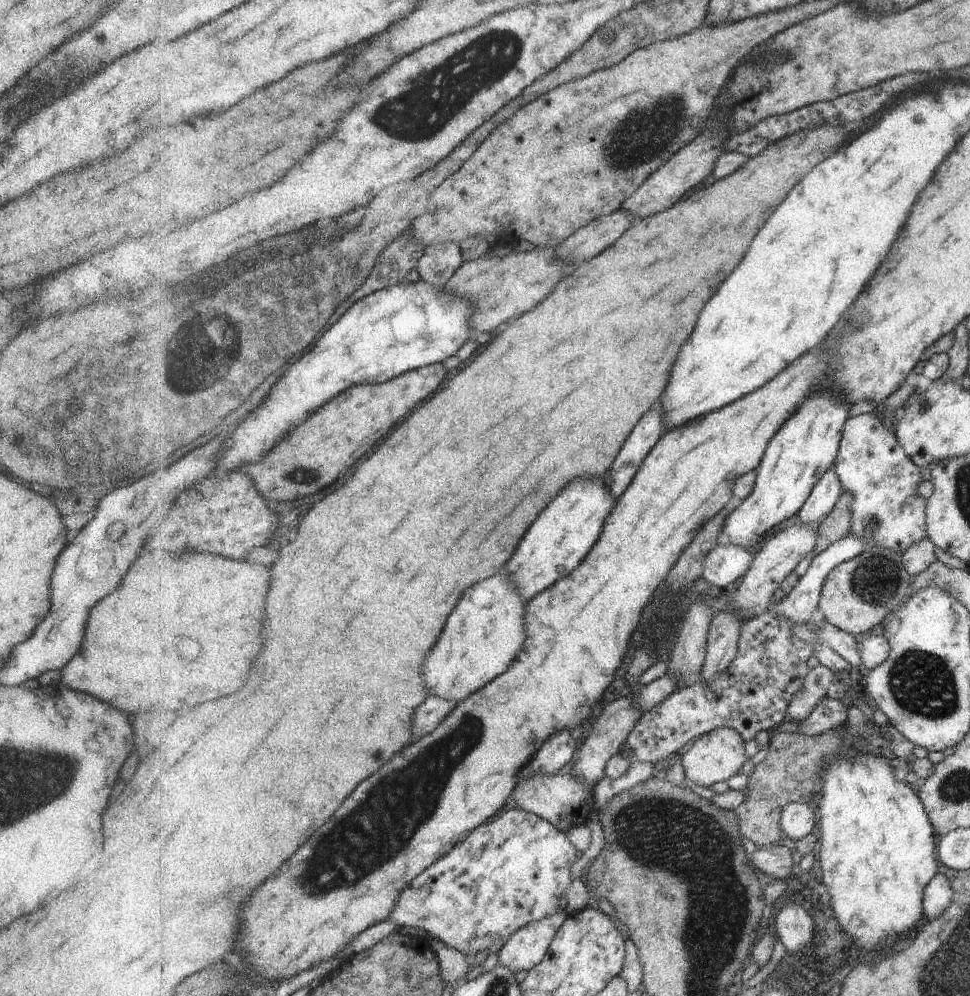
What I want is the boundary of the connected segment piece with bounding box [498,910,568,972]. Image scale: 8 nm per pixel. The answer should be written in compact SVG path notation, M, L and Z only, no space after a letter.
M560 910L553 916L531 922L517 930L498 953L498 962L509 966L513 972L533 970L543 963L555 936L562 929L568 915Z

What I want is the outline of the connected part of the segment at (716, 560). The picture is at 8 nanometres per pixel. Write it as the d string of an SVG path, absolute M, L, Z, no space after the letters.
M722 539L705 558L703 578L713 590L726 592L749 573L753 560L754 551Z

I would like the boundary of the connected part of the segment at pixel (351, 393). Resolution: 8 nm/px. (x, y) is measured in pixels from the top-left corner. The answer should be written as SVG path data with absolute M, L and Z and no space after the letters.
M433 364L401 374L384 384L355 384L339 394L335 402L323 406L319 414L311 414L307 426L299 424L299 430L295 428L291 438L285 438L287 442L281 440L259 462L245 464L243 472L255 482L259 494L270 506L278 503L277 500L285 502L311 496L325 488L325 480L335 482L339 476L345 476L351 466L365 458L369 450L389 434L393 426L433 396L441 388L445 376L445 366Z

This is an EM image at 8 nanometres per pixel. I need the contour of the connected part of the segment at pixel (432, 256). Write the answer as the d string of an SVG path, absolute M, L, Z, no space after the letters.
M445 242L427 247L416 270L426 282L443 287L464 263L459 244Z

